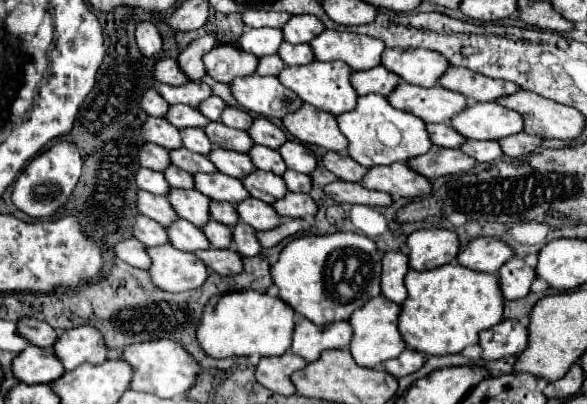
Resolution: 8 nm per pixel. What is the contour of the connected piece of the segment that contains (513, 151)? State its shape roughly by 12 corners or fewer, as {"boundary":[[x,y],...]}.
{"boundary":[[525,131],[501,139],[501,151],[507,157],[535,153],[541,137]]}

